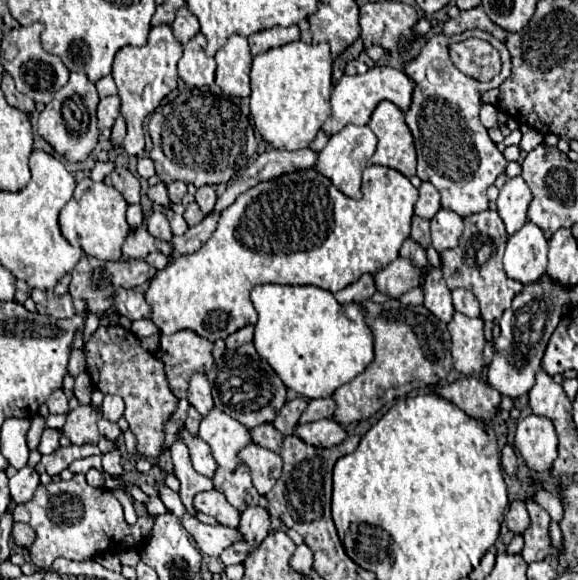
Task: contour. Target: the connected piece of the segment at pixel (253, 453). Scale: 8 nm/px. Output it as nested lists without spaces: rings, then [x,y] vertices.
[[[249,444],[245,446],[245,450],[241,450],[241,458],[251,468],[253,486],[257,488],[257,492],[267,494],[277,482],[277,478],[281,476],[281,464],[283,464],[281,456],[257,444]]]

